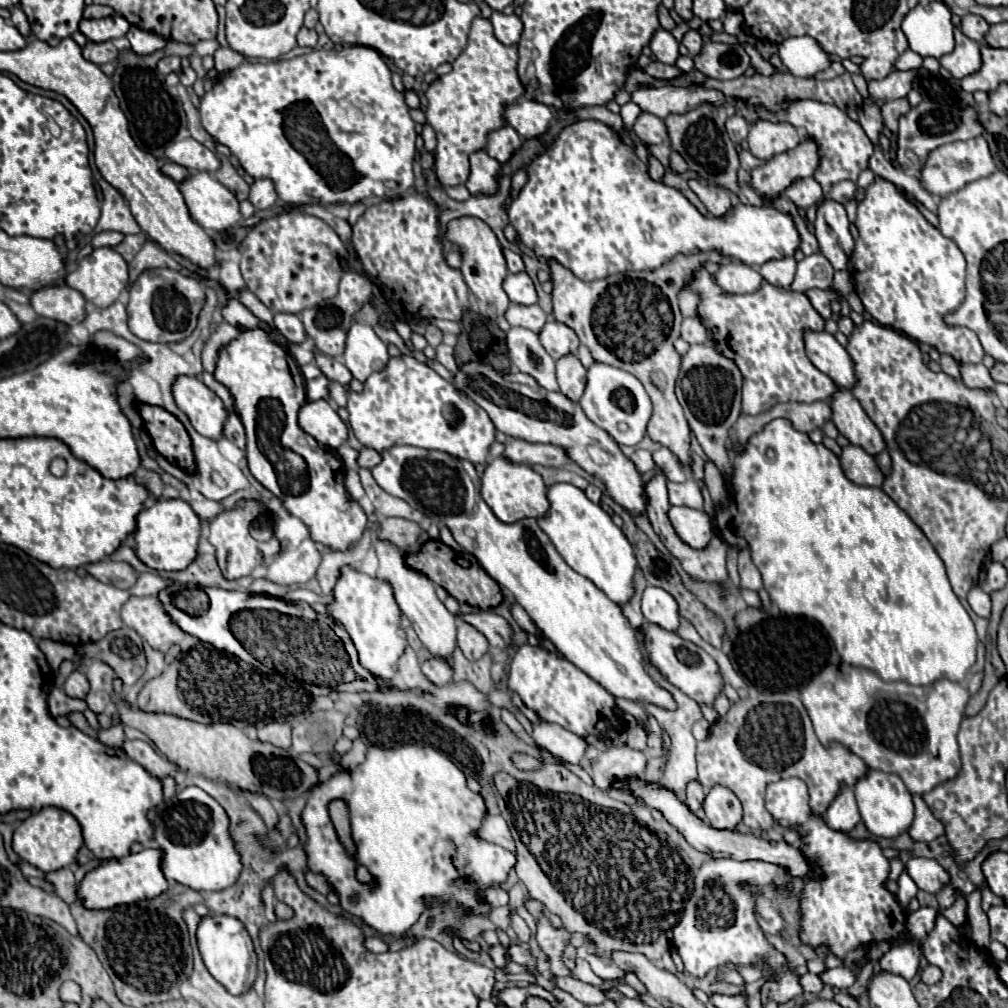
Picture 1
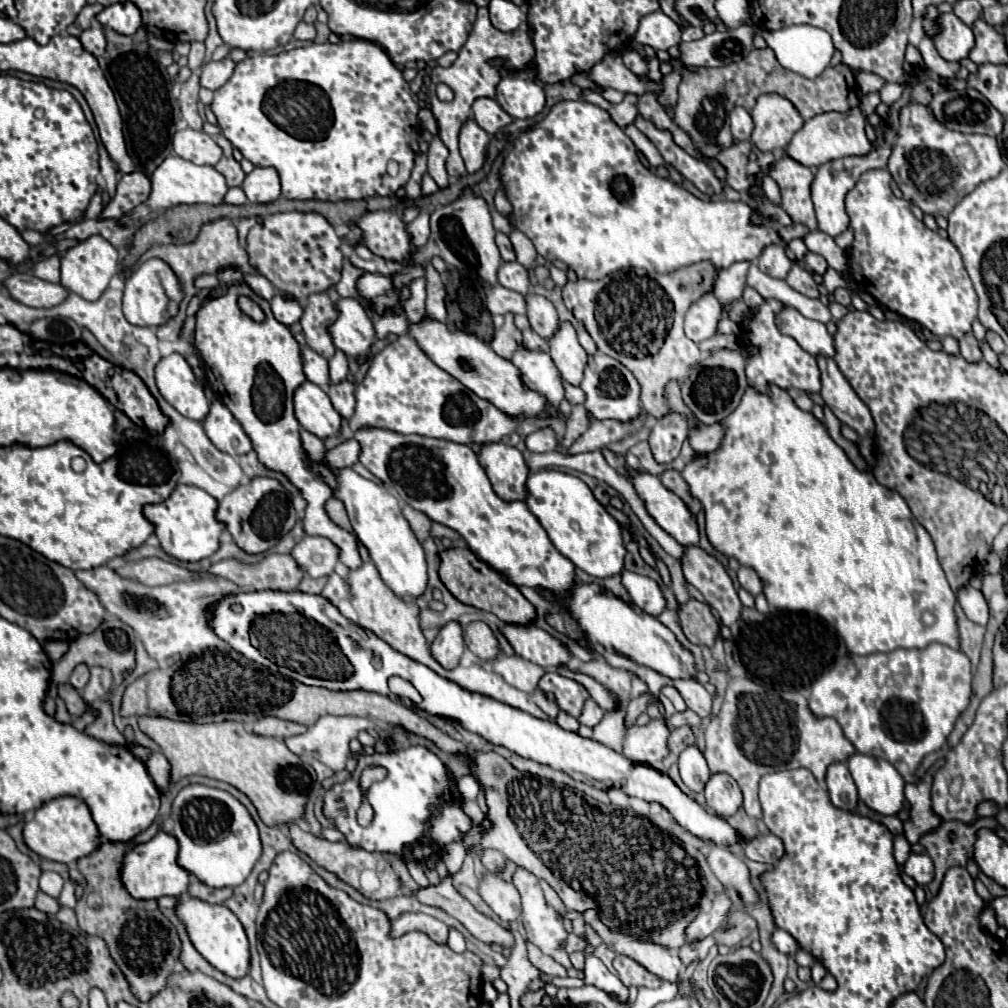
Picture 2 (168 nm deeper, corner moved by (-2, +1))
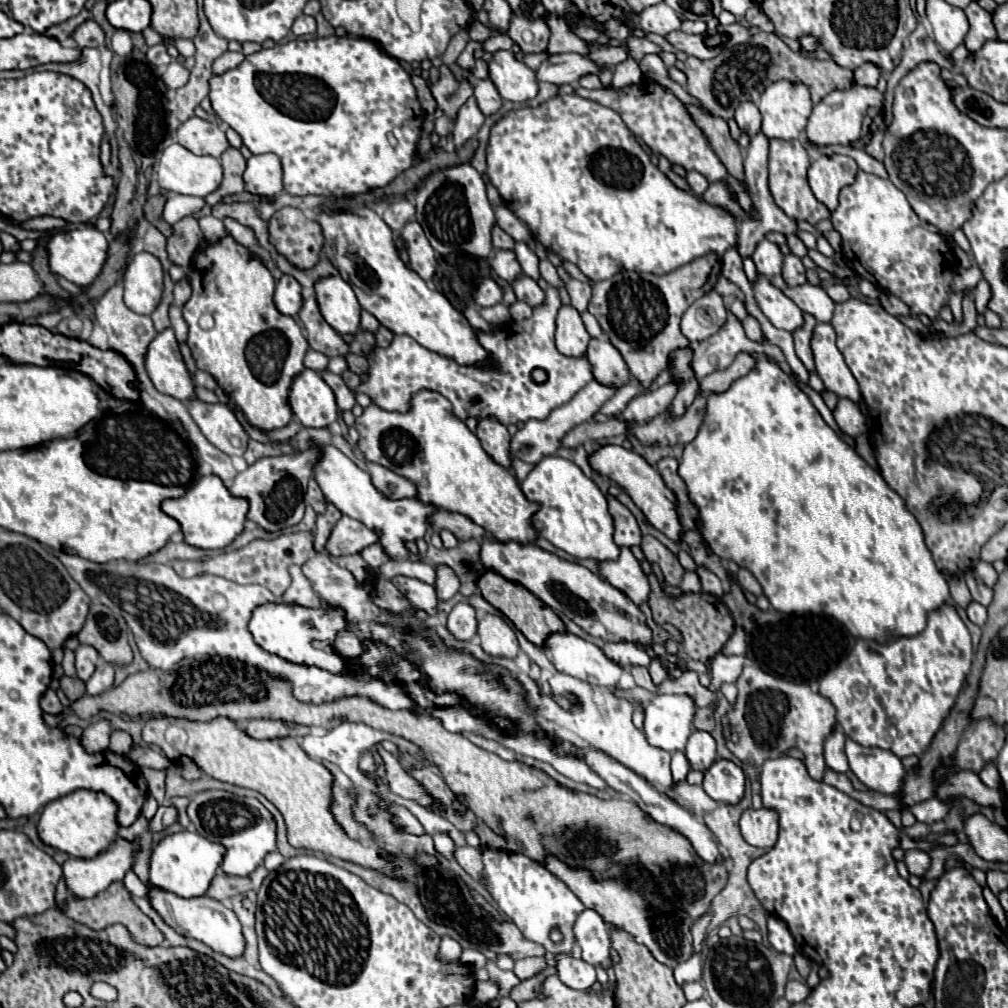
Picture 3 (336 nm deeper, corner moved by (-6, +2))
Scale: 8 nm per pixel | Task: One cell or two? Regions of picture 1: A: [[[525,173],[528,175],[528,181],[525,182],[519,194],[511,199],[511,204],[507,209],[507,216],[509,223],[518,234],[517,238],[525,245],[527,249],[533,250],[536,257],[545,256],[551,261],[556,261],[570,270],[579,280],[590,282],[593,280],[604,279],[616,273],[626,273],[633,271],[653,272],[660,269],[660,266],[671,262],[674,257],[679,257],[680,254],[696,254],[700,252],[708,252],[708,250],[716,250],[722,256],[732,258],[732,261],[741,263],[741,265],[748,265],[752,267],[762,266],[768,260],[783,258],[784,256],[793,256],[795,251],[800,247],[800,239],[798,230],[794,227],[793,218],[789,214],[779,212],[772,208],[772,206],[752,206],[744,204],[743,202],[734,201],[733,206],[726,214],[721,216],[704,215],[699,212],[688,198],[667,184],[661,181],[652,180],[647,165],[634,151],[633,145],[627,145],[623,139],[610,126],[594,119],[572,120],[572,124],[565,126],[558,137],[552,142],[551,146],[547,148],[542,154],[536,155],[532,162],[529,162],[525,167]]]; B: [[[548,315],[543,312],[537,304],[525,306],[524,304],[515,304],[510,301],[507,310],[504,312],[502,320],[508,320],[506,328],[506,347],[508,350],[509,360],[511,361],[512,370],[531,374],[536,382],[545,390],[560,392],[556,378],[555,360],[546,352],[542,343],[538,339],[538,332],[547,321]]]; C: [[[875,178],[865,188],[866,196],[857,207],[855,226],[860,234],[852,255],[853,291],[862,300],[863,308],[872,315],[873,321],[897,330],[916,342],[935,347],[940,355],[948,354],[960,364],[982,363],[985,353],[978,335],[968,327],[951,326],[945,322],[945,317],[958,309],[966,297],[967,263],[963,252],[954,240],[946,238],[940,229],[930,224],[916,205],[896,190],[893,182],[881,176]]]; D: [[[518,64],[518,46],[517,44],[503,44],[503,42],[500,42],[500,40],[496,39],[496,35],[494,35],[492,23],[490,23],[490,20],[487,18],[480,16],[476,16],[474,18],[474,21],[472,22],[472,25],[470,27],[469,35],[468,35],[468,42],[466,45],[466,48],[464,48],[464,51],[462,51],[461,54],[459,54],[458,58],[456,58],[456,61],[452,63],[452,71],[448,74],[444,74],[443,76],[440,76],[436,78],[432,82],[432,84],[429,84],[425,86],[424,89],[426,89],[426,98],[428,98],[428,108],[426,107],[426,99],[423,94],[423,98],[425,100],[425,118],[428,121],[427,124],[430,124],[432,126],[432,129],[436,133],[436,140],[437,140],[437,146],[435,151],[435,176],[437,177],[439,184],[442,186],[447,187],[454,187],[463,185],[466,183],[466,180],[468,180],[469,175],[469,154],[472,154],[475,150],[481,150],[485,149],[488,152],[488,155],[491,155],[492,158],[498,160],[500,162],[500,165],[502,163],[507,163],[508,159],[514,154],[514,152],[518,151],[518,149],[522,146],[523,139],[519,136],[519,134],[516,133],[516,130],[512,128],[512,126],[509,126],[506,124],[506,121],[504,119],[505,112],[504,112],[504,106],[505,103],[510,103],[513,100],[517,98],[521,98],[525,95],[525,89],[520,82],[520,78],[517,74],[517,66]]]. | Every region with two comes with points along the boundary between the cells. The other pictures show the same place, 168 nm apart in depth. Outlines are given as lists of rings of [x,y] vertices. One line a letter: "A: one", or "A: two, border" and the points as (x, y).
A: one
B: two, border (508, 327), (518, 325), (527, 327), (537, 333)
C: one
D: two, border (506, 124), (492, 129), (485, 136), (485, 148)

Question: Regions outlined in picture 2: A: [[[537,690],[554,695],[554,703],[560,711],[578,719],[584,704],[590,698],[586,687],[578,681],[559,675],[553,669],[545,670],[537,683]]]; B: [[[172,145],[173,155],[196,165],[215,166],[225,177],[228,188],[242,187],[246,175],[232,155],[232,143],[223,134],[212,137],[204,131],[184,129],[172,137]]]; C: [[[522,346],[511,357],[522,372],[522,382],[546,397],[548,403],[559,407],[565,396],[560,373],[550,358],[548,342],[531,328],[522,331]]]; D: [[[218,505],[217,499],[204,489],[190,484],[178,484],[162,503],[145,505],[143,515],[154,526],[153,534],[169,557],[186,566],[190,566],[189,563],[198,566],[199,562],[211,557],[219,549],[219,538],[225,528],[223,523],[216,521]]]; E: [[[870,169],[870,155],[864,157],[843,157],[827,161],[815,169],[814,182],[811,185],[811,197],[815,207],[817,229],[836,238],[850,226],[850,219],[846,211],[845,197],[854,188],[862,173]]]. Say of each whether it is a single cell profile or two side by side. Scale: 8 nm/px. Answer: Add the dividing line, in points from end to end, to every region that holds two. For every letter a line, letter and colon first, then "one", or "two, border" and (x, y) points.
A: one
B: two, border (213, 137), (222, 152), (222, 155), (214, 165)
C: two, border (522, 346), (530, 350), (536, 349), (548, 352)
D: one
E: one

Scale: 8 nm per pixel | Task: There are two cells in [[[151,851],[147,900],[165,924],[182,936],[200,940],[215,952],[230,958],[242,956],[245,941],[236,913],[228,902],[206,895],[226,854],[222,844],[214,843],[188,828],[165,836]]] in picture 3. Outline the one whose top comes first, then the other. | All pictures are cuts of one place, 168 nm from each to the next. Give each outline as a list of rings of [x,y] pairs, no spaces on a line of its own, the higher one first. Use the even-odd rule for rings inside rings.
[[[184,829],[177,834],[165,836],[151,850],[150,879],[151,887],[162,888],[162,891],[173,892],[182,898],[196,898],[206,895],[216,872],[221,869],[226,849],[198,835],[194,829]]]
[[[148,885],[147,900],[165,924],[176,930],[178,934],[200,940],[215,952],[221,952],[230,958],[243,955],[245,941],[242,926],[228,902],[216,900],[207,895],[196,898],[182,898],[182,896],[175,895],[173,892],[162,891],[162,888],[151,887],[151,885]]]

